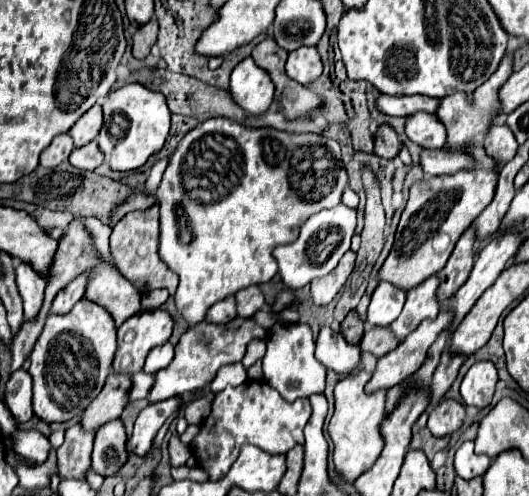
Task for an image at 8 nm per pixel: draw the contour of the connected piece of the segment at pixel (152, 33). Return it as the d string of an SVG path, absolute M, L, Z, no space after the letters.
M151 19L149 23L137 29L137 33L133 35L133 55L137 59L145 59L151 53L151 47L157 41L157 33L159 33L159 27L155 19Z

